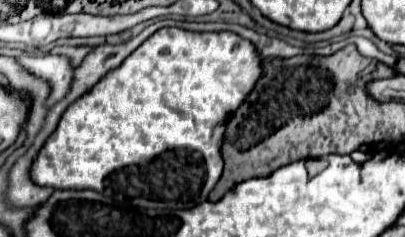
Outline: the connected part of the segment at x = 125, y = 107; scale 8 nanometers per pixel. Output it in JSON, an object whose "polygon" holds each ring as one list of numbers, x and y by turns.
{"polygon":[[161,28,151,38,147,38,119,68,111,70,101,82,97,82,91,92,87,92,67,108,67,112,61,116,57,130,37,154,31,168,31,178,39,186,51,186,57,190,85,190,85,188,95,190,99,194,107,194,107,198,115,198,115,202,123,202,135,208,155,210,195,208,209,198,209,192,215,188,223,174,223,156,219,150,219,142,223,142,223,126,227,126,227,118,243,104,243,98,251,94,251,86,259,82,259,74,263,74,263,58,259,50,249,40,241,38,235,32,191,32,183,28]]}

